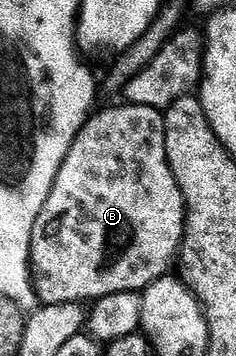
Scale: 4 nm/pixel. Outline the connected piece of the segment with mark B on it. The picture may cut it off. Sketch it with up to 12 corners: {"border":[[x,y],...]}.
{"border":[[159,109],[93,112],[38,215],[44,305],[173,268],[184,196]]}

